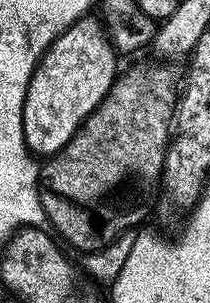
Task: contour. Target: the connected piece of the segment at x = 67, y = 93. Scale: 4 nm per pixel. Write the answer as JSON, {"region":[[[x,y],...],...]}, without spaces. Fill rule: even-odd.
{"region":[[[91,18],[79,19],[72,27],[65,29],[61,37],[54,39],[50,47],[39,58],[39,63],[35,66],[34,73],[31,74],[23,102],[23,136],[27,142],[28,151],[36,157],[56,155],[74,137],[89,113],[97,107],[105,97],[105,93],[109,93],[109,89],[115,84],[117,52],[111,45],[104,24],[98,18],[97,20]]]}

